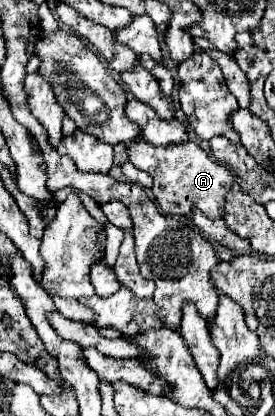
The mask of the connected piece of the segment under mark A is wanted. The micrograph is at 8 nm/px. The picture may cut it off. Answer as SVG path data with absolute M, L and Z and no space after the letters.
M135 140L127 146L129 160L153 176L153 198L157 200L161 212L189 216L193 208L199 208L207 218L223 216L225 196L233 184L231 172L205 154L195 142L153 146L143 140Z

